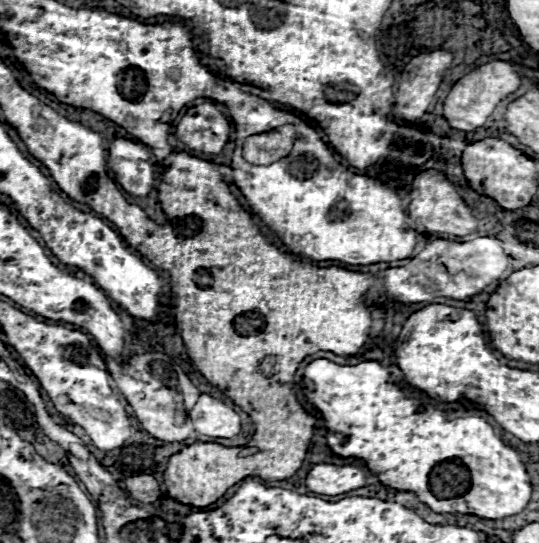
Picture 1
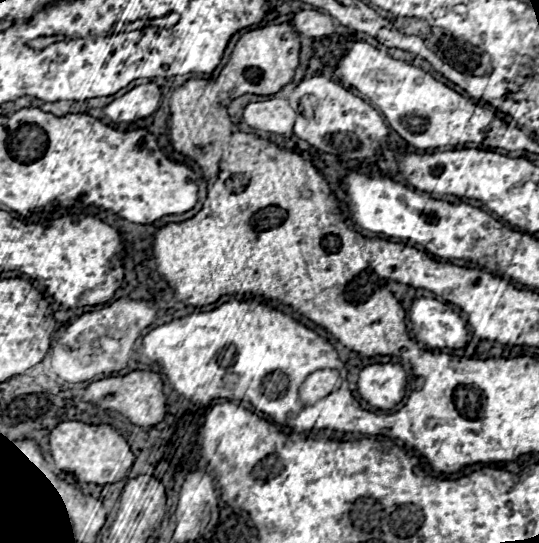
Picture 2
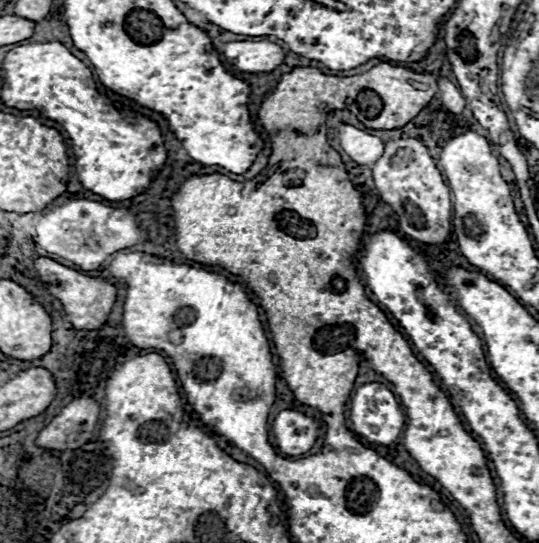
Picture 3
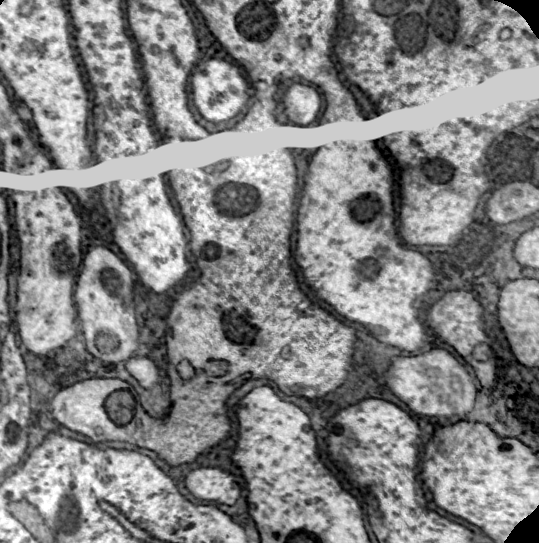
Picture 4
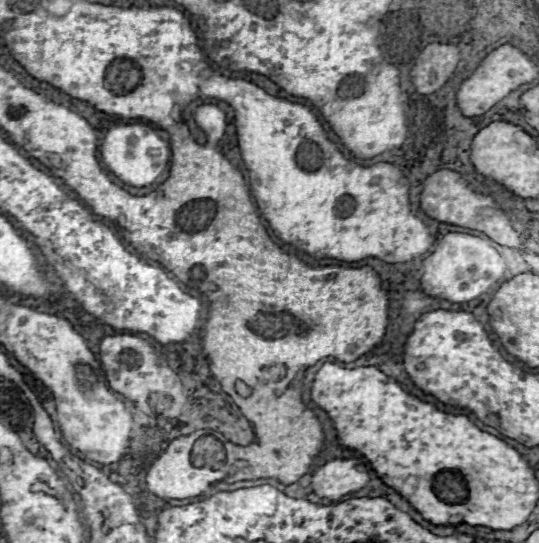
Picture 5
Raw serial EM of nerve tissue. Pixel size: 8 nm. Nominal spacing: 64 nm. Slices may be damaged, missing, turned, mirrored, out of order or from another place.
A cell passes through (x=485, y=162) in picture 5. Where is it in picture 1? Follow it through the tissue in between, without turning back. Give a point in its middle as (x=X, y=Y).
(x=496, y=170)

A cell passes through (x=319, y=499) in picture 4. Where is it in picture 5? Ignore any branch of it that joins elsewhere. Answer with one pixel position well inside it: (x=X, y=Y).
(x=408, y=443)

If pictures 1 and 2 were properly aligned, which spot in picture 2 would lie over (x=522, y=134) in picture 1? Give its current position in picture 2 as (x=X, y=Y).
(x=83, y=490)

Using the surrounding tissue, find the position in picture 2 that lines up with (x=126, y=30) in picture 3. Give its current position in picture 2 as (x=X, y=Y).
(x=14, y=155)

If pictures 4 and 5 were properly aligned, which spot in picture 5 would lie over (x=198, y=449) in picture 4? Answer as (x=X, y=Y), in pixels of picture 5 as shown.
(x=303, y=454)

